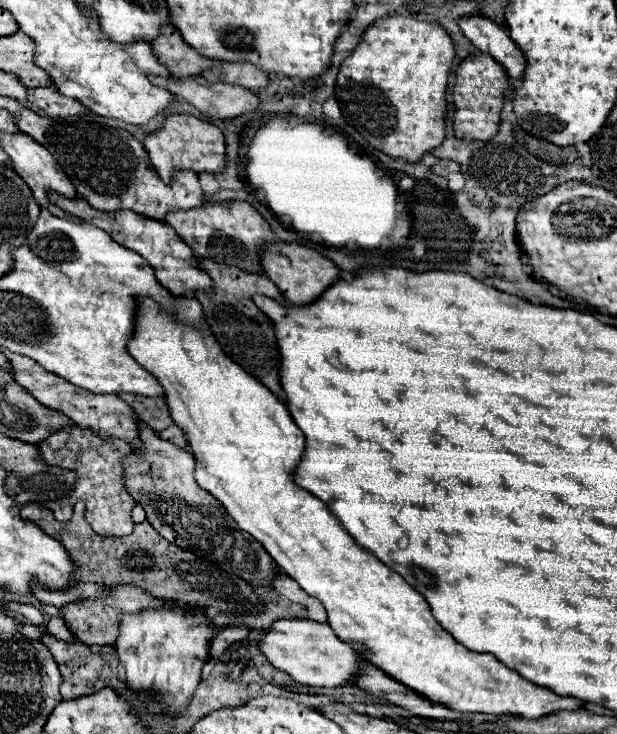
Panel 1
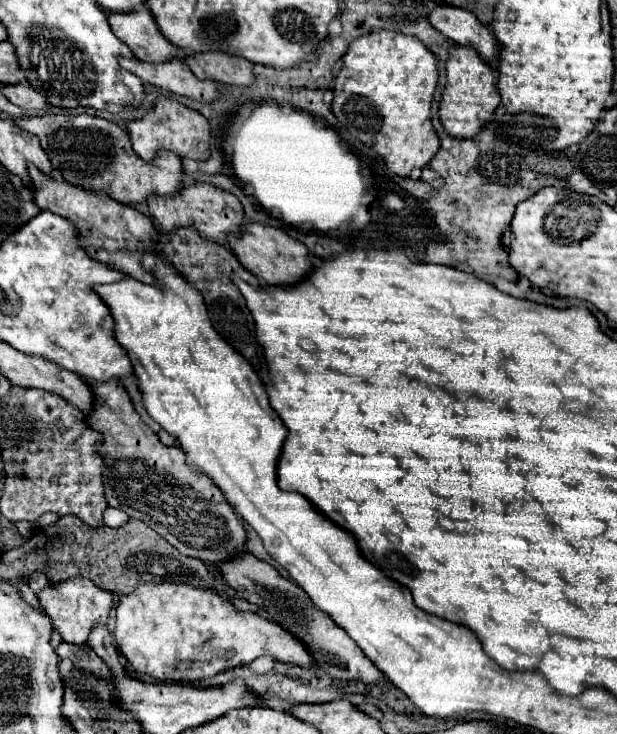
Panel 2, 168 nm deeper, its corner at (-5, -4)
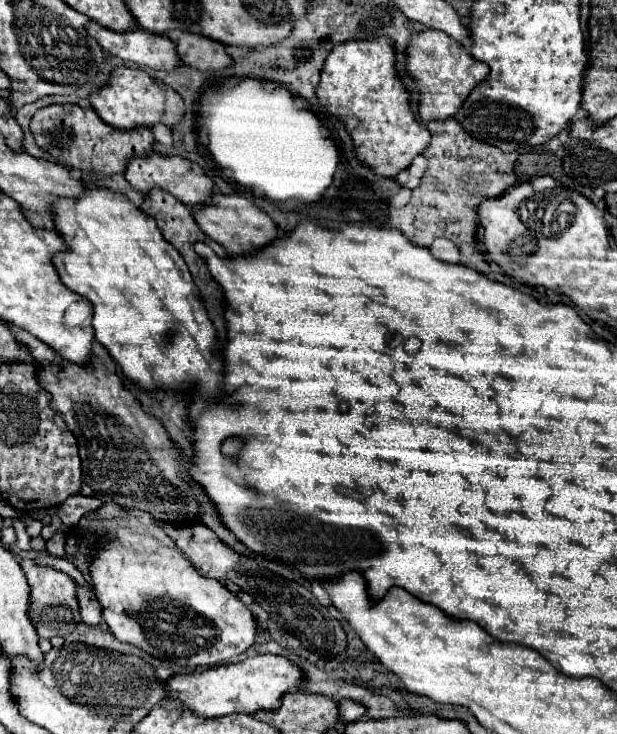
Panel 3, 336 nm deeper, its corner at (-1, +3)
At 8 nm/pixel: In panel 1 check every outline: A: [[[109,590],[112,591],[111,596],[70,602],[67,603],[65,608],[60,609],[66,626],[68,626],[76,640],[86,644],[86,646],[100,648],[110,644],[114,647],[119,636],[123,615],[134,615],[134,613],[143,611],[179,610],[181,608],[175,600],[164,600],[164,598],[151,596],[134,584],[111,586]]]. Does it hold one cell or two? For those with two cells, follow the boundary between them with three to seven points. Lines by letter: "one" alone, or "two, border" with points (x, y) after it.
A: one

